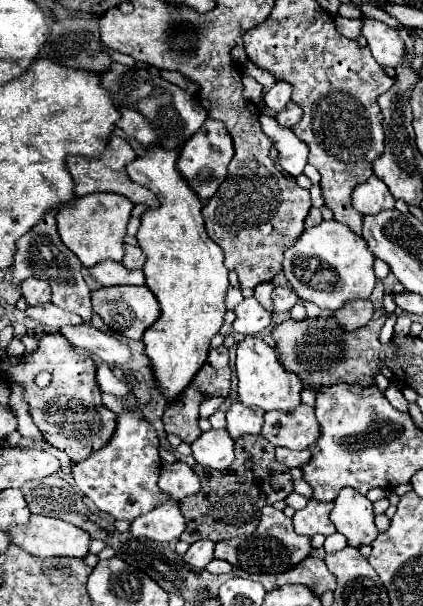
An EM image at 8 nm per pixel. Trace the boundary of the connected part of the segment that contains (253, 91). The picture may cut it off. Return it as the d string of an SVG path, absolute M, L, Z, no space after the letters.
M243 75L243 97L253 103L259 103L263 97L263 87L249 75Z

